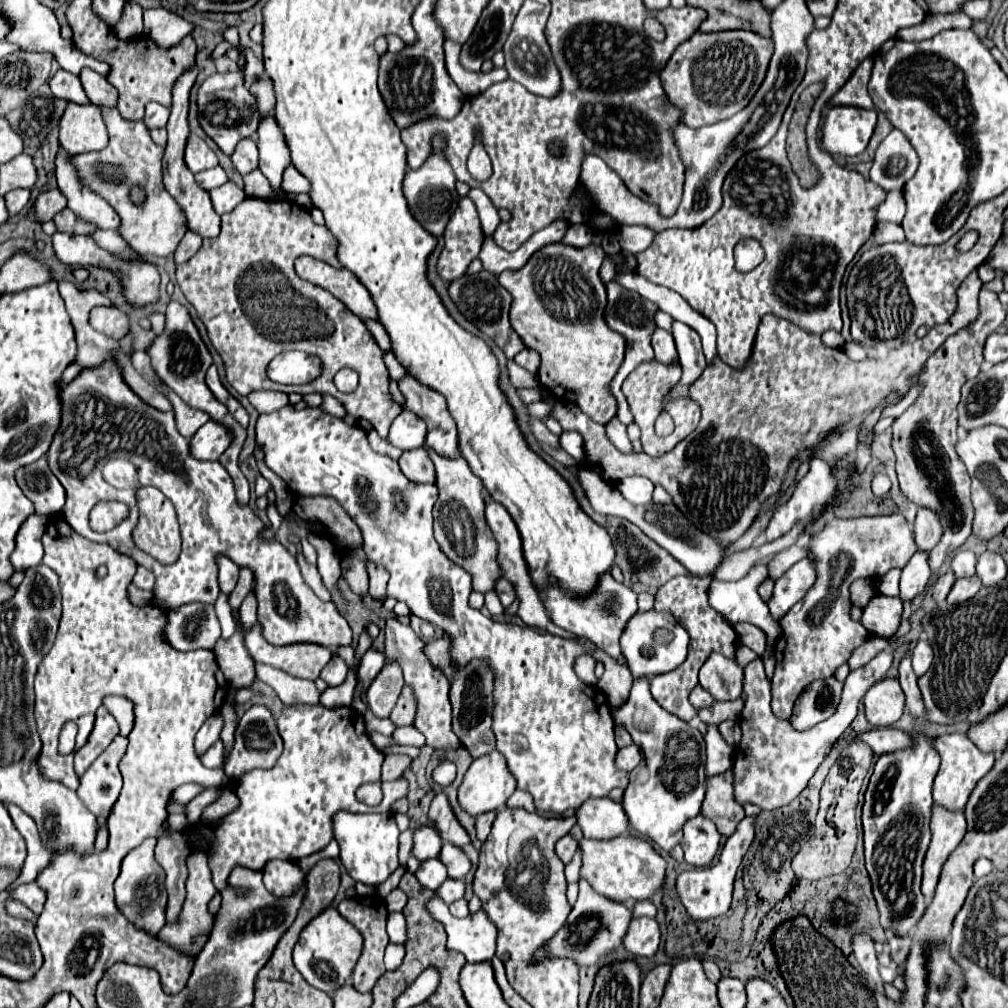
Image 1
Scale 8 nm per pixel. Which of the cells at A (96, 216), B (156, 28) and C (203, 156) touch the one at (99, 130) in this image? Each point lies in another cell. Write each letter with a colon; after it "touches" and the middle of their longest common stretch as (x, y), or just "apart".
A: touches (67, 151)
B: apart
C: apart

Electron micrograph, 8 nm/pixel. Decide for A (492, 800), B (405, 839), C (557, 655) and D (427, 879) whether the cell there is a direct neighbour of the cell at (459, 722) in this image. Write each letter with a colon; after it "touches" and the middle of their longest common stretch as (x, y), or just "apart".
A: touches (484, 754)
B: apart
C: touches (493, 685)
D: apart

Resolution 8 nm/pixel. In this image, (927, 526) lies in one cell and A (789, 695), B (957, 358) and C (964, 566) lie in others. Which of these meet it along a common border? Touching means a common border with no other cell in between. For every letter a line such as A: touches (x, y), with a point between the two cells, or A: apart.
A: touches (913, 537)
B: touches (940, 521)
C: apart

